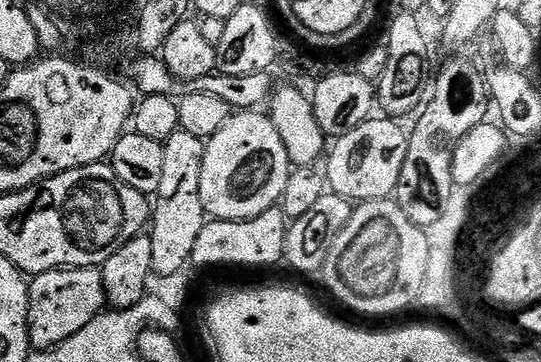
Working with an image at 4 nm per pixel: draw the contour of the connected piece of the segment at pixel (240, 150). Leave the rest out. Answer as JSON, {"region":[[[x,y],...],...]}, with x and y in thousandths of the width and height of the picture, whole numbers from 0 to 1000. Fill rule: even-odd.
{"region":[[[436,309],[392,381],[383,384],[373,442],[373,564],[379,594],[399,608],[462,608],[484,586],[505,577],[516,561],[521,530],[529,519],[529,497],[536,478],[536,450],[529,398],[521,398],[521,376],[514,376],[514,354],[506,354],[501,323],[488,309]]]}

